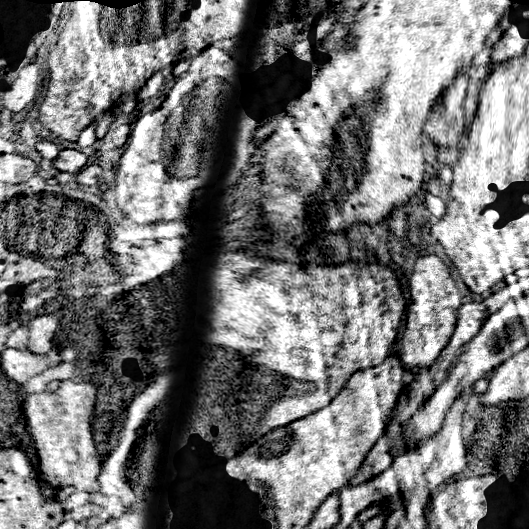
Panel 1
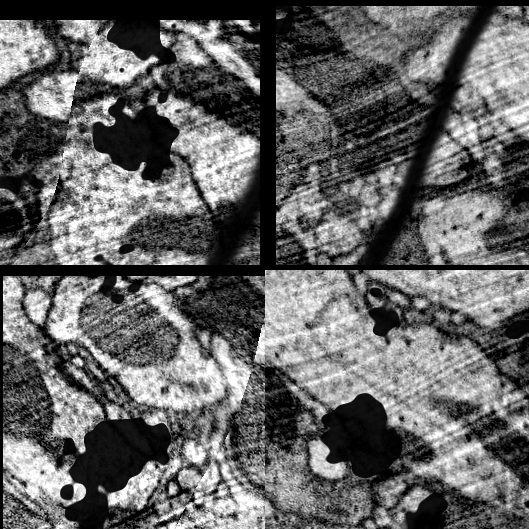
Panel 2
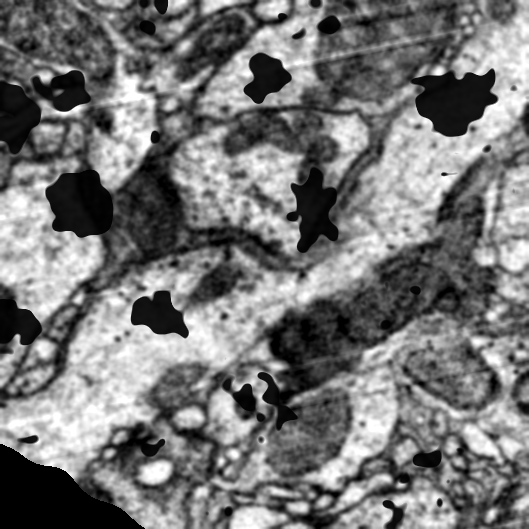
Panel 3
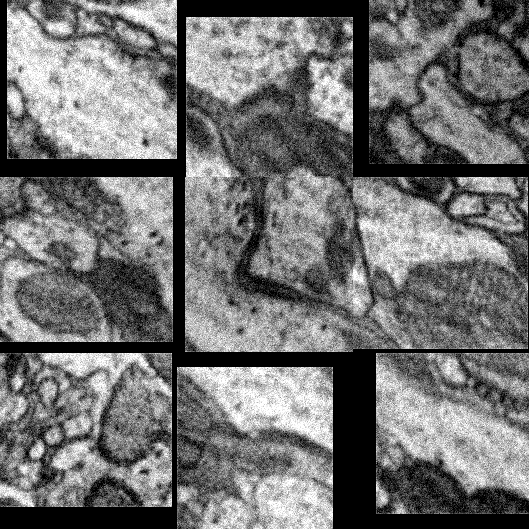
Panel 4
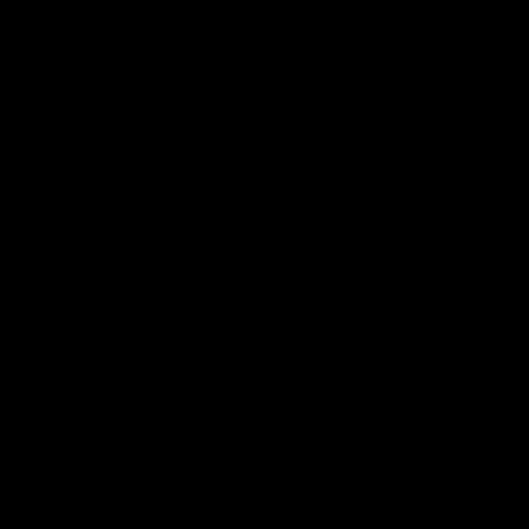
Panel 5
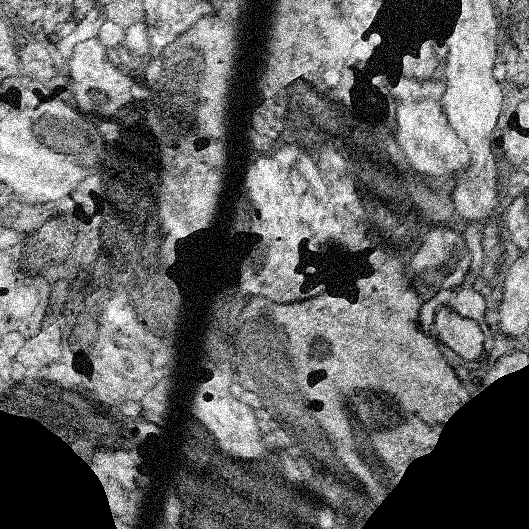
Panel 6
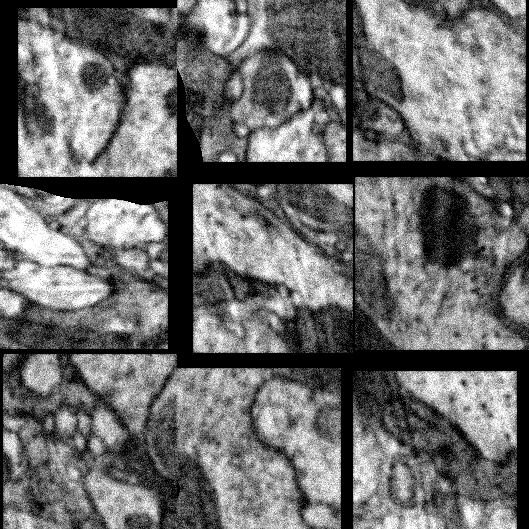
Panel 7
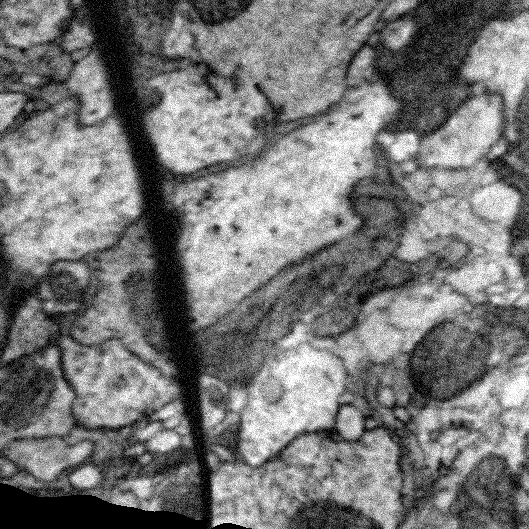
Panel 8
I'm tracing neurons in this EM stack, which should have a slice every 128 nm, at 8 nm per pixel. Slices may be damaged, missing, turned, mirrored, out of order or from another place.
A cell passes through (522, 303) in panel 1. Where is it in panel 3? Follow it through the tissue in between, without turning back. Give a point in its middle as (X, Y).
(47, 138)

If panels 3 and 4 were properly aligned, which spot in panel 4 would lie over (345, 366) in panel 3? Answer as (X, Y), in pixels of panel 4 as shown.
(118, 332)

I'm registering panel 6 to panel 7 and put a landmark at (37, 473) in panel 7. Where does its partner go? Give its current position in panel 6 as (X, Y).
(47, 17)

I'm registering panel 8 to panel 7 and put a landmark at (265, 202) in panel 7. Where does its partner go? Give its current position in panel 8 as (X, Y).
(285, 126)

